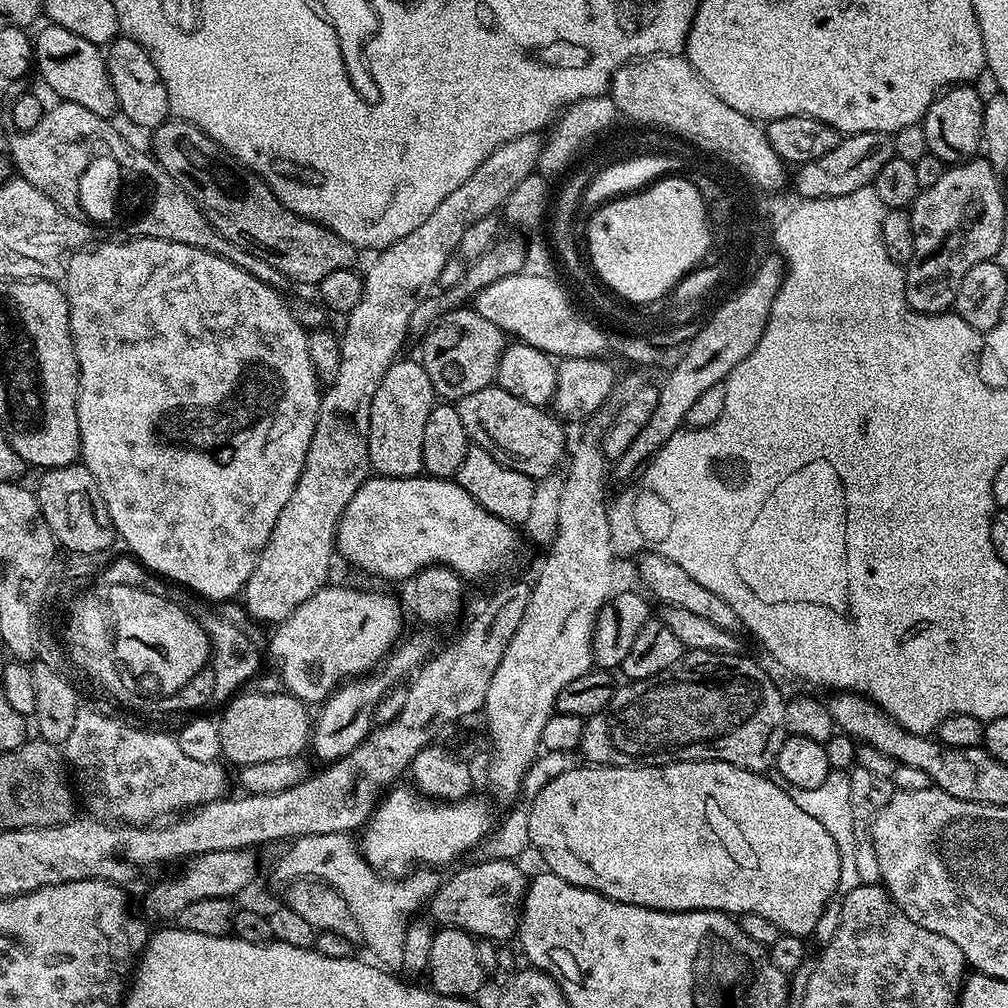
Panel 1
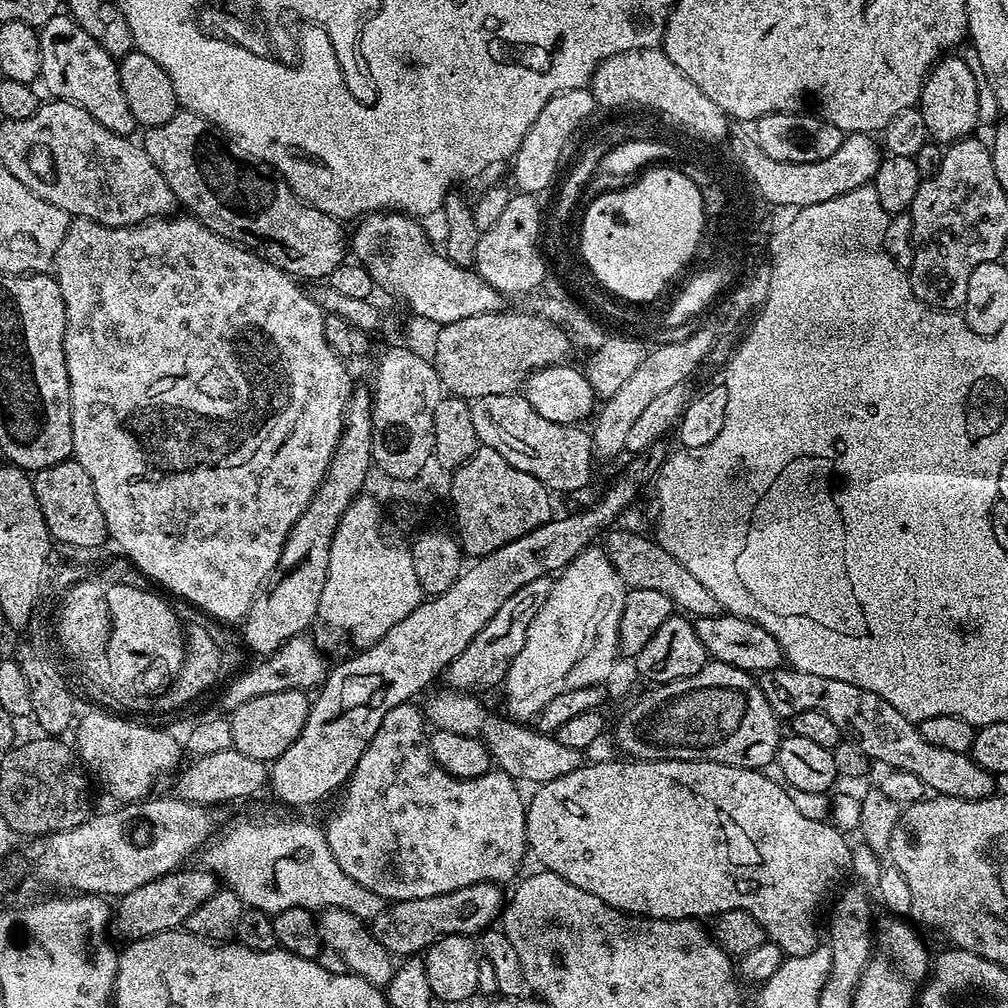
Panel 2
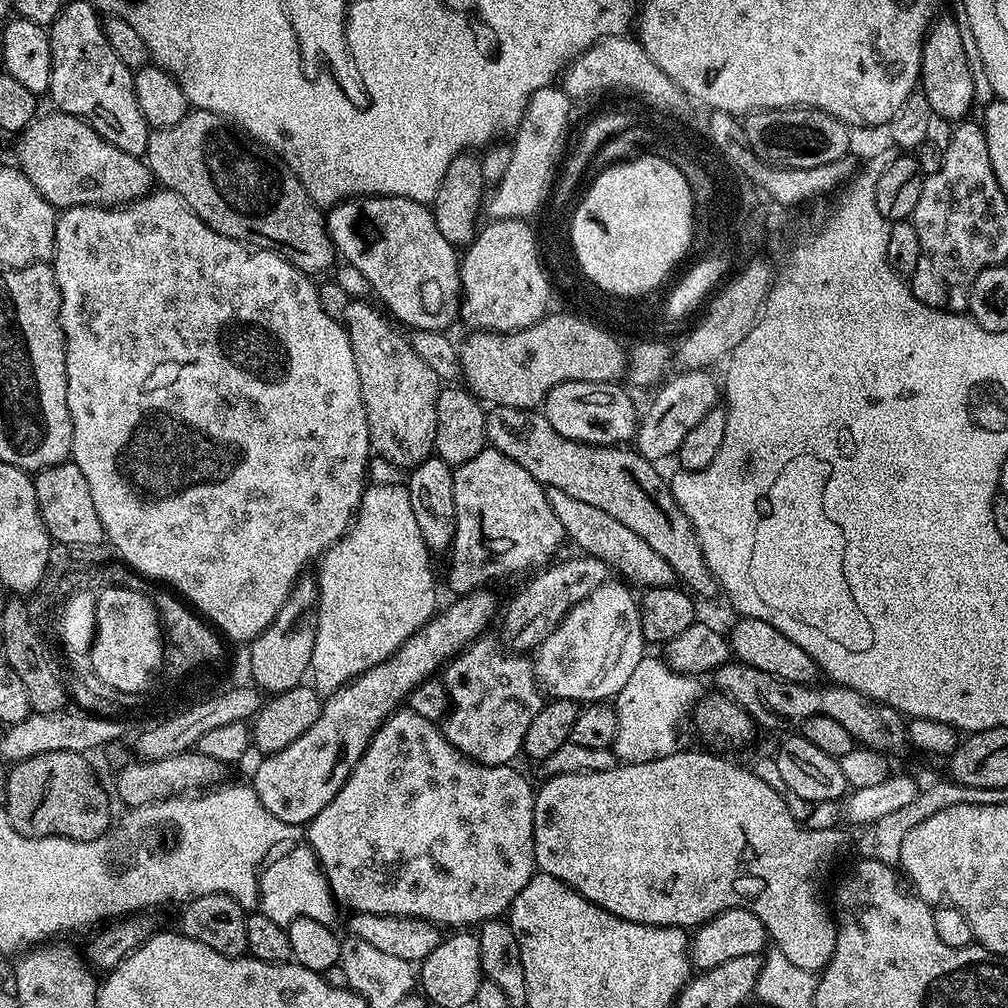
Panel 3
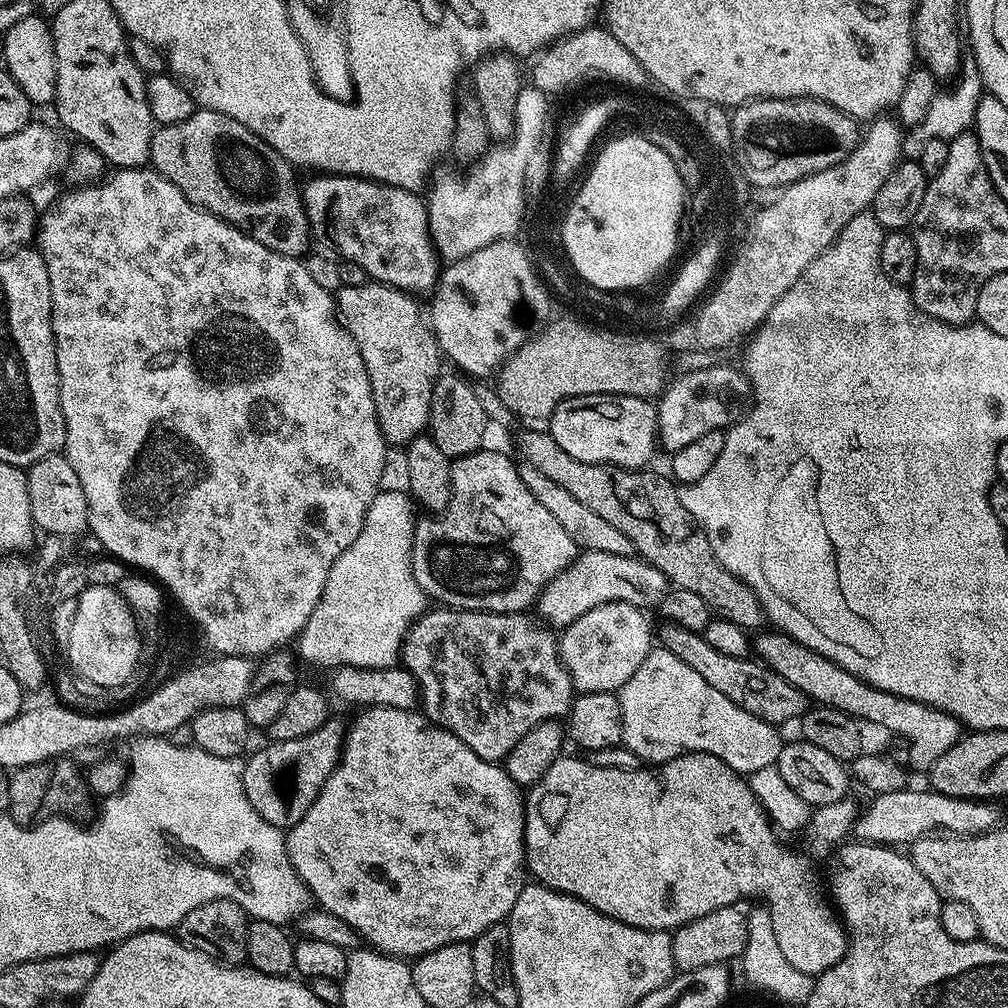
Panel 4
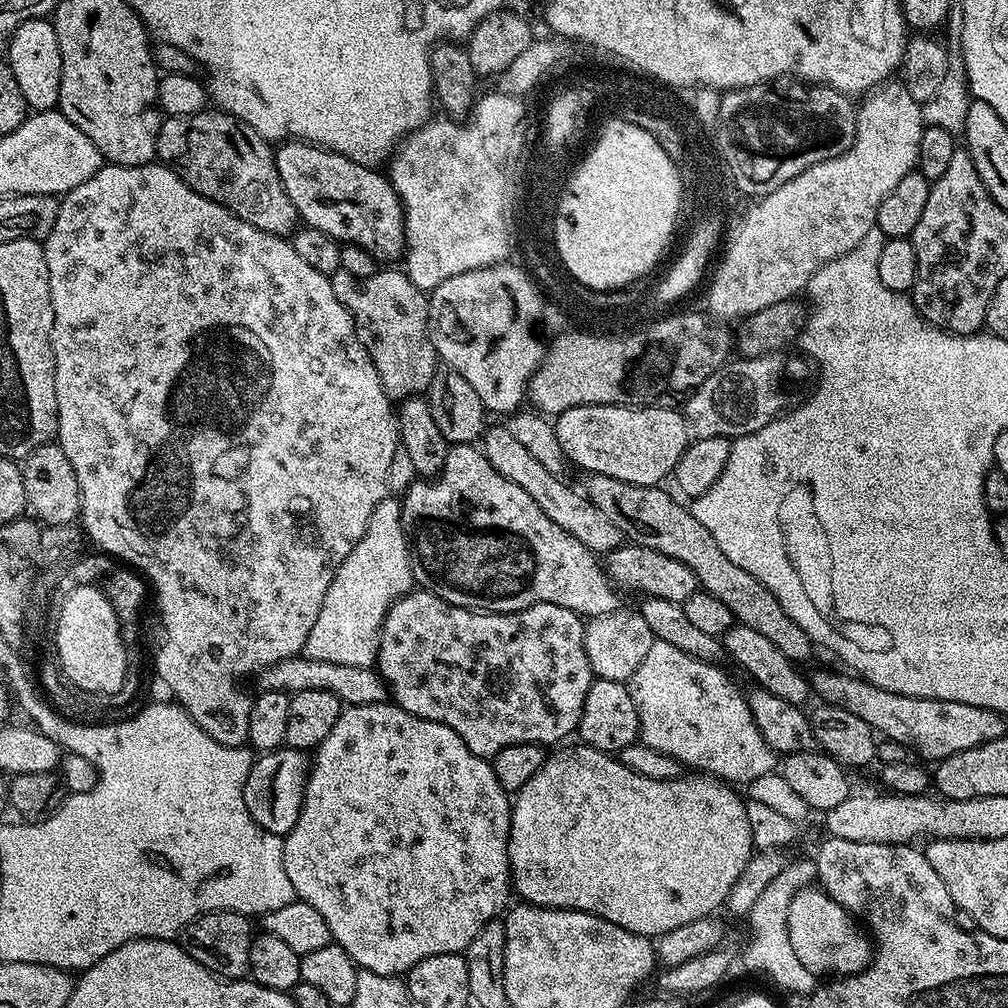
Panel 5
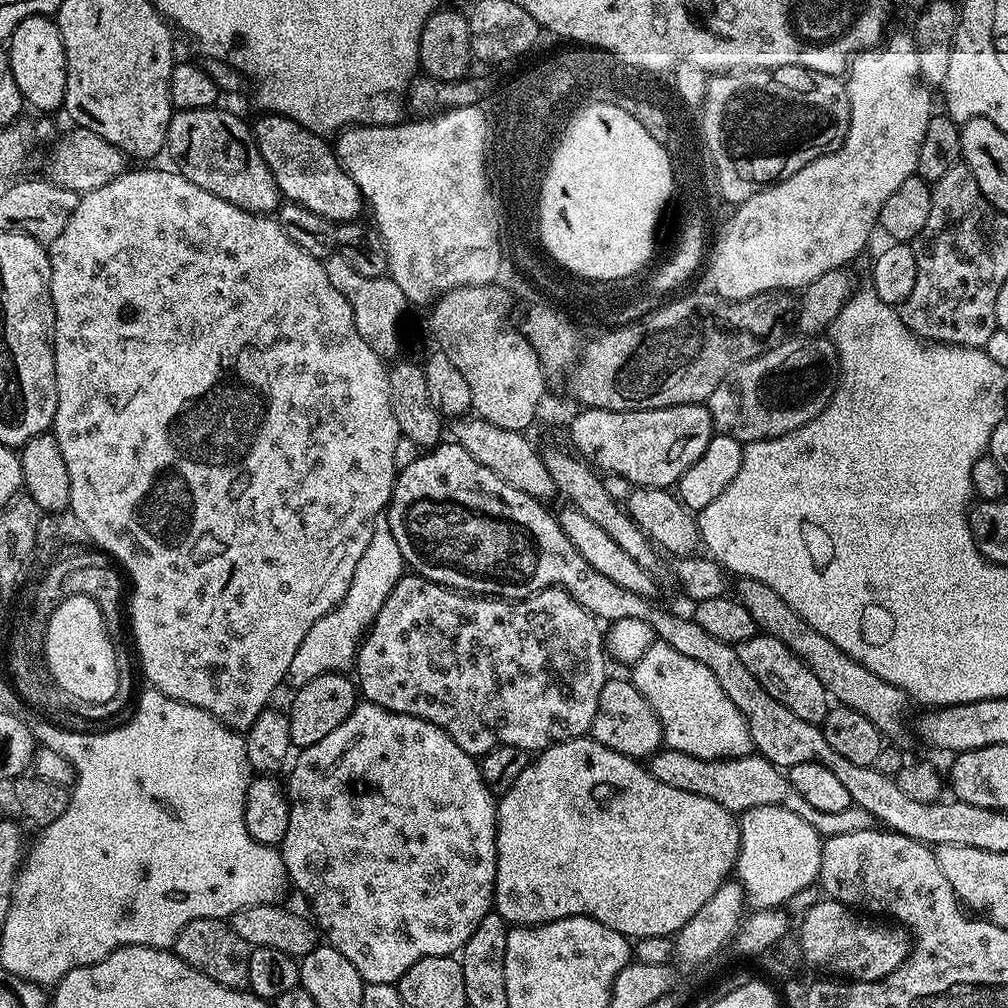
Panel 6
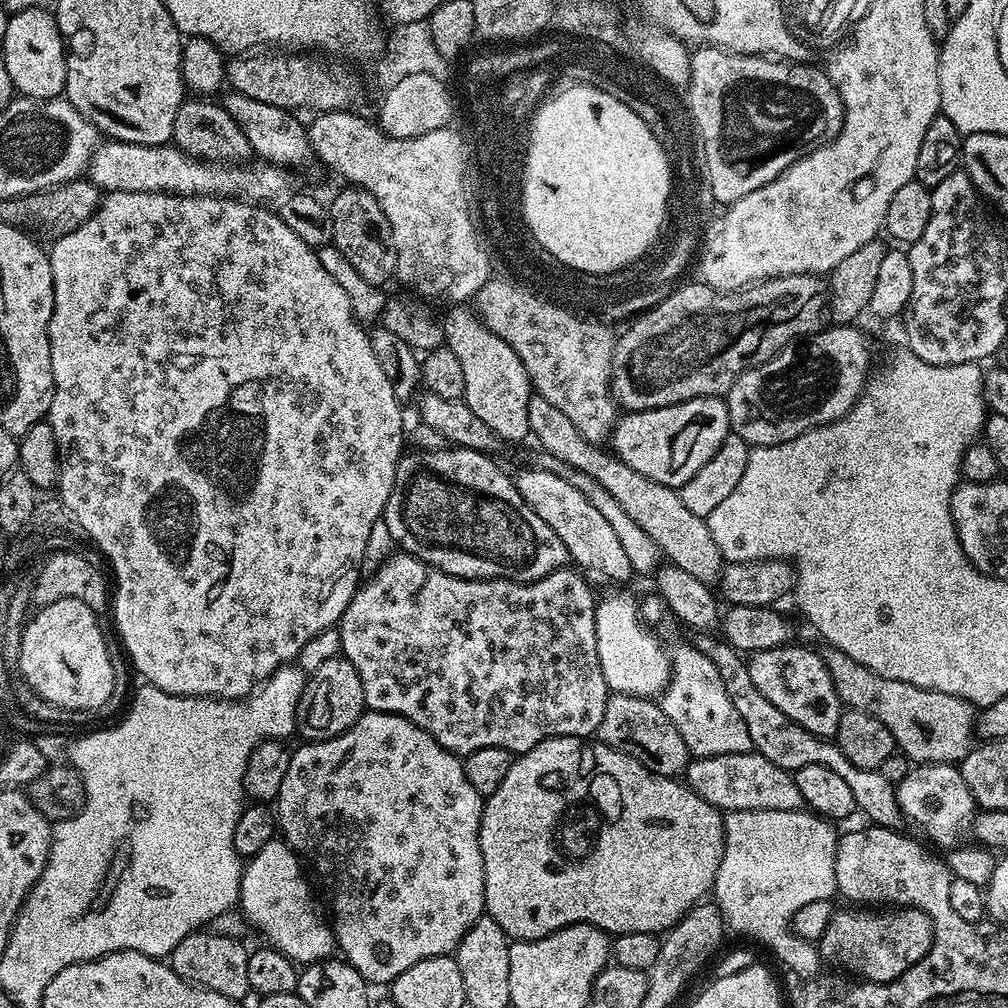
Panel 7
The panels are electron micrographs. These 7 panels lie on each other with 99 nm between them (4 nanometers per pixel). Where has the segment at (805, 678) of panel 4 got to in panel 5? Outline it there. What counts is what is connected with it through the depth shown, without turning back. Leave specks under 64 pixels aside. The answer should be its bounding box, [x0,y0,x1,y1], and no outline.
[810,672,1006,762]

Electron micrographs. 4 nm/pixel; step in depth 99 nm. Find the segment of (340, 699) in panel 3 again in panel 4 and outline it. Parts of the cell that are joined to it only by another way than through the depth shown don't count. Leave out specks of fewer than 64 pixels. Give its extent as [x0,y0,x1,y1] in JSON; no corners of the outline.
[244,718,346,830]

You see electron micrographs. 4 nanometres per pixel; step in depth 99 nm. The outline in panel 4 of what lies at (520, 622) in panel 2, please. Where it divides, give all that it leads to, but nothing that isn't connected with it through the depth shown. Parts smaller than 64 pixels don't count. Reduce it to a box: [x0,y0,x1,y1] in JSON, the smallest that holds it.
[534,550,670,630]

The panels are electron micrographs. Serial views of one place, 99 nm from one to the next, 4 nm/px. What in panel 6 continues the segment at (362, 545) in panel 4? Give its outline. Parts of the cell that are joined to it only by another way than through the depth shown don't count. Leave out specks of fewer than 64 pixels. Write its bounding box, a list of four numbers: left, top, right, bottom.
[285,515,405,689]

